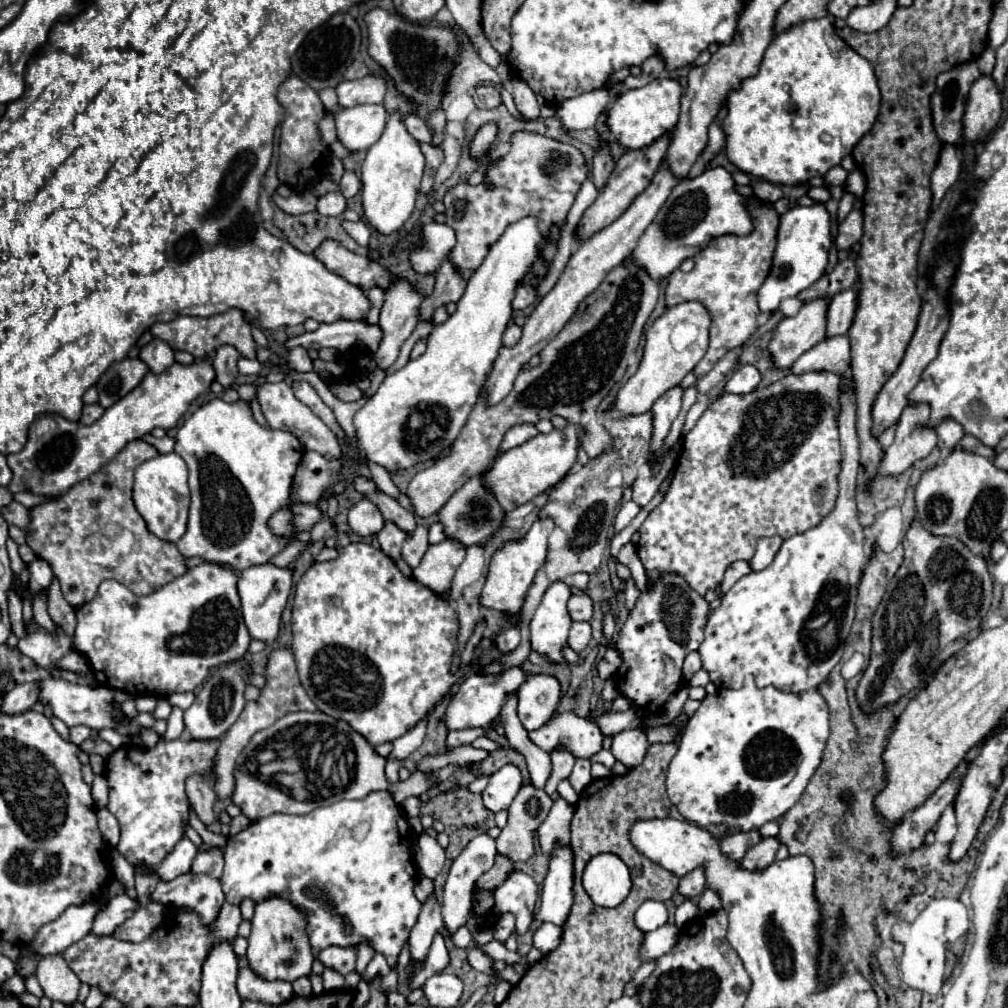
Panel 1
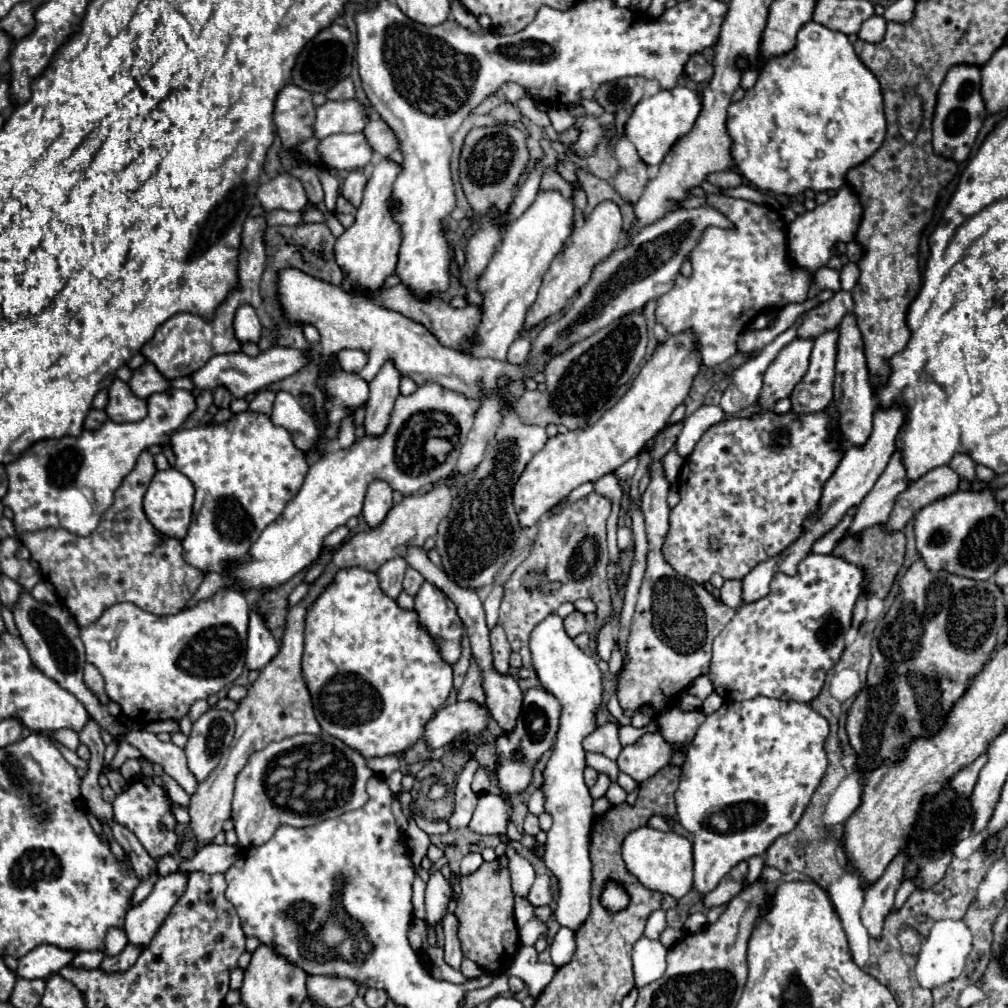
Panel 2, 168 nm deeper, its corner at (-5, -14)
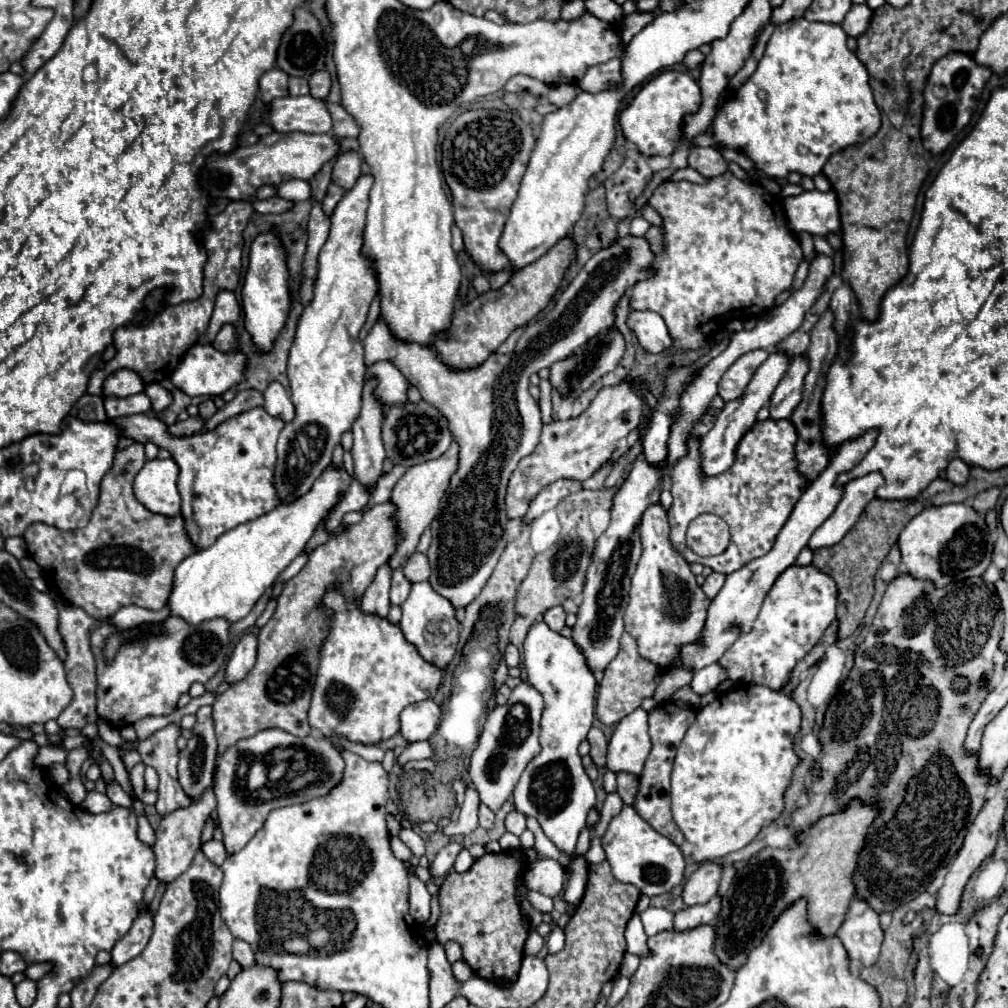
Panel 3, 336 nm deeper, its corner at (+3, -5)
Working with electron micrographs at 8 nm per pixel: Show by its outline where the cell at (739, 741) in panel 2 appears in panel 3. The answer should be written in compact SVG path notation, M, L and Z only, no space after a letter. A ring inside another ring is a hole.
M762 685L718 693L710 705L698 711L696 721L678 747L672 771L672 815L686 841L694 847L694 863L700 865L710 859L720 859L746 847L762 827L784 813L784 793L792 783L794 769L802 761L794 751L800 725L802 711L796 701L784 691L772 691Z

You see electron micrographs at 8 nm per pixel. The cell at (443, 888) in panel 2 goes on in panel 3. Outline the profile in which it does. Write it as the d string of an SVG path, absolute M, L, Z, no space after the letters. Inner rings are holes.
M448 843L448 845L436 855L436 859L432 861L432 865L428 867L430 875L432 875L434 879L436 879L436 877L444 877L444 875L452 869L452 865L454 865L456 855L458 855L460 849L462 849L460 843Z

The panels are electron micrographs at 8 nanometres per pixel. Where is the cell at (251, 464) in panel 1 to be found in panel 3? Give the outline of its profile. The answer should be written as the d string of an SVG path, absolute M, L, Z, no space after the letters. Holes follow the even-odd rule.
M262 407L226 419L216 429L196 435L168 435L168 425L154 415L130 415L114 419L126 437L138 443L154 443L172 453L180 467L178 491L188 537L196 549L210 547L224 531L272 511L280 497L272 487L276 467L276 441L284 427L282 419L268 415Z

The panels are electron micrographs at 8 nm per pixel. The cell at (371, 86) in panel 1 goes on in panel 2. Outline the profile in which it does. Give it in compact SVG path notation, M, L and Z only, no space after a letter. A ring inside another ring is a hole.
M356 100L344 102L324 102L316 108L316 120L312 124L314 138L322 140L330 134L352 134L364 128L366 110Z

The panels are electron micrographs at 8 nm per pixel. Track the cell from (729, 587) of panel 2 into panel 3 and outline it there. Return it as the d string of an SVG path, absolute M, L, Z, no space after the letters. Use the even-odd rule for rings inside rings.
M712 573L712 575L706 577L706 583L702 585L702 589L704 589L704 593L706 593L710 599L714 599L716 593L722 589L724 581L726 581L726 575L724 575L724 573Z

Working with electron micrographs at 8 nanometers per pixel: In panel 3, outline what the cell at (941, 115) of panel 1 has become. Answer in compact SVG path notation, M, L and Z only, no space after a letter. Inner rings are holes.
M952 53L944 55L944 59L938 59L932 67L932 73L928 77L926 89L924 89L924 121L922 121L922 139L924 147L932 151L934 155L944 153L954 137L970 123L972 113L978 105L978 97L984 89L984 85L990 79L990 69L980 67L972 55L968 53Z

